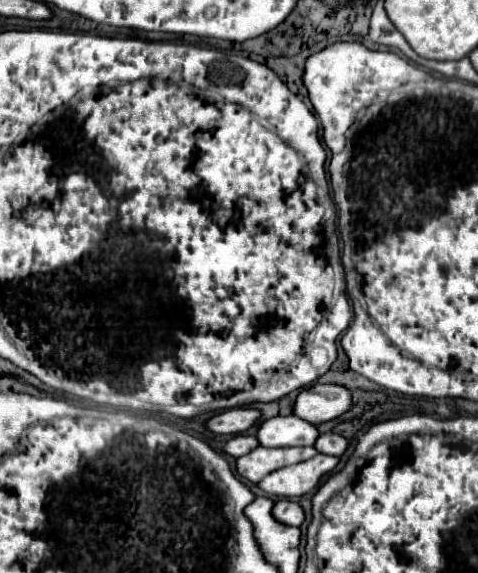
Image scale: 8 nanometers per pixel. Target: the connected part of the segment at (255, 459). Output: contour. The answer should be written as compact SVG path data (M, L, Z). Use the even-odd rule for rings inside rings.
M256 447L248 455L242 455L236 459L236 471L252 481L262 481L270 471L276 471L280 467L286 467L290 463L300 463L306 459L312 459L318 451L314 447L286 447L286 449L266 449Z

